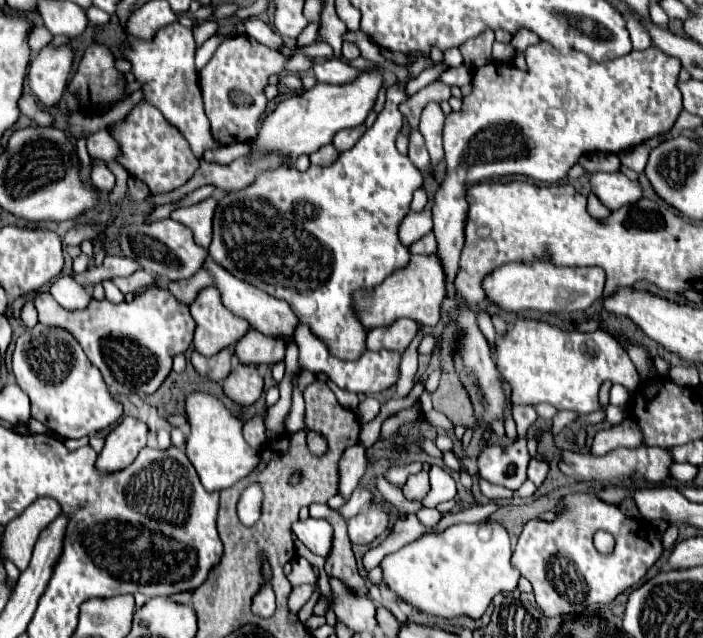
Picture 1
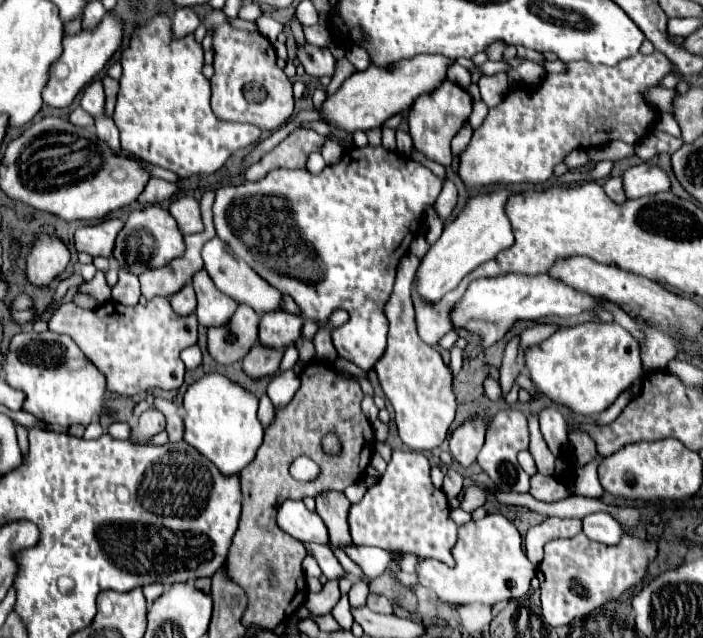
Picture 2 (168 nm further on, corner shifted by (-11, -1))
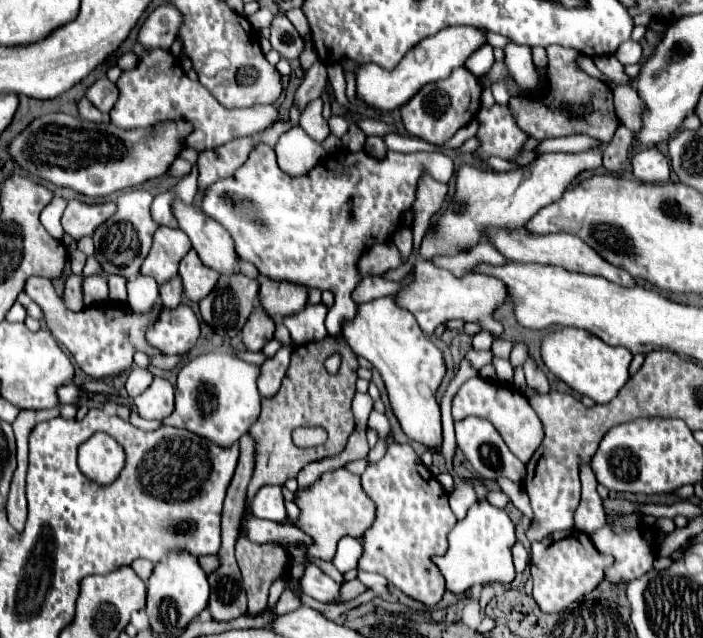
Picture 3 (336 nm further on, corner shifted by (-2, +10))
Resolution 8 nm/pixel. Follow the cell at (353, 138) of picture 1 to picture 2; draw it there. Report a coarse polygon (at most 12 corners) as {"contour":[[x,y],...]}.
{"contour":[[295,129],[253,163],[245,179],[273,169],[303,169],[307,155],[321,151],[313,129]]}

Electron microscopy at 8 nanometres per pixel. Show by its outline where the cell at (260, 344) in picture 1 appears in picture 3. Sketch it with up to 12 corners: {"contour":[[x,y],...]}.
{"contour":[[260,280],[260,306],[282,320],[306,306],[308,290]]}

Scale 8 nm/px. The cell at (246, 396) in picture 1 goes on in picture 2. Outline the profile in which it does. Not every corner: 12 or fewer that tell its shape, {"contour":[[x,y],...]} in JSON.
{"contour":[[255,343],[243,357],[249,377],[275,375],[283,351]]}

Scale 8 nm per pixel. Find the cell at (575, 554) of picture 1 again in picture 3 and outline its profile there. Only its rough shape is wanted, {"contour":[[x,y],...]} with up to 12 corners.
{"contour":[[578,530],[534,542],[542,612],[598,588],[612,556]]}

